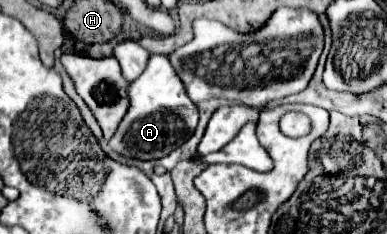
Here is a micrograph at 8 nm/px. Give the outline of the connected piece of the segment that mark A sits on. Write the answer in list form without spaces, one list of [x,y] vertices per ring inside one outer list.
[[[150,55],[144,73],[130,83],[128,99],[130,107],[114,137],[108,141],[110,149],[124,157],[134,157],[140,161],[162,159],[172,153],[172,149],[180,147],[198,125],[198,109],[186,95],[186,89],[180,77],[176,77],[176,71],[166,55]]]

